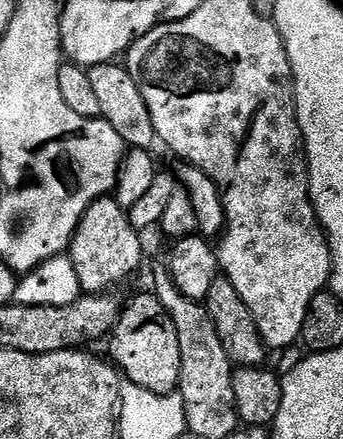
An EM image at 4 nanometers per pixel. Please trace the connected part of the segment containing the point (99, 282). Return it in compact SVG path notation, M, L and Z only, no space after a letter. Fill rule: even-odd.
M113 197L97 199L84 213L68 248L68 258L72 261L72 269L76 269L83 292L101 295L128 282L142 263L142 239L130 223L127 208L121 207Z

